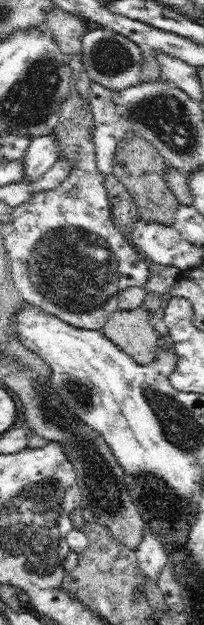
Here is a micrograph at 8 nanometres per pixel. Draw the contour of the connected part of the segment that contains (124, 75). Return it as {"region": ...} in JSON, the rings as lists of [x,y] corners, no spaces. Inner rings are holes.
{"region":[[[100,27],[86,31],[82,37],[82,65],[89,77],[110,90],[122,90],[141,81],[143,52],[131,38],[115,32],[112,28]]]}

